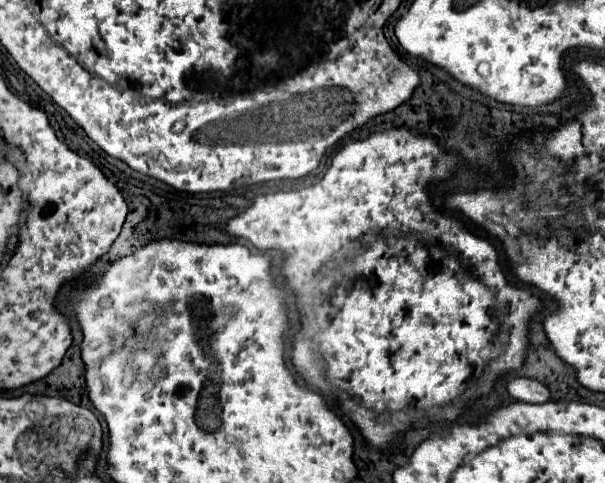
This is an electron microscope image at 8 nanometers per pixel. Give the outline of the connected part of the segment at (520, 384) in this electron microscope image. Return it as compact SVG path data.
M511 378L507 382L507 392L515 400L527 400L527 402L549 400L549 390L533 378Z

